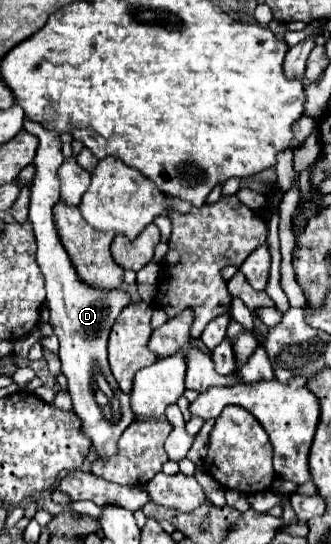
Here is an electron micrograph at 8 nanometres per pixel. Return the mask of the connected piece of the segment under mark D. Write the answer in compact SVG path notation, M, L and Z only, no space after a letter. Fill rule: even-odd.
M24 118L24 130L38 136L38 152L34 158L34 180L30 186L32 198L30 198L30 222L34 224L34 236L36 236L36 262L44 274L44 286L46 286L46 304L50 310L50 326L54 328L54 334L60 340L60 362L62 372L68 378L68 392L74 402L74 412L84 424L84 434L92 440L92 444L98 450L98 456L112 456L116 454L116 442L134 420L134 412L130 410L130 398L118 388L110 366L108 366L108 336L110 328L116 322L118 314L132 302L130 292L122 288L114 290L98 290L90 284L84 284L82 278L78 278L74 264L70 262L70 256L66 254L56 224L52 208L58 202L58 166L64 162L62 156L62 142L60 134L54 134L52 130L46 130L44 126L38 126L38 122L30 122L30 118ZM102 386L108 386L104 392L108 396L108 412L104 412L96 402L96 392Z

